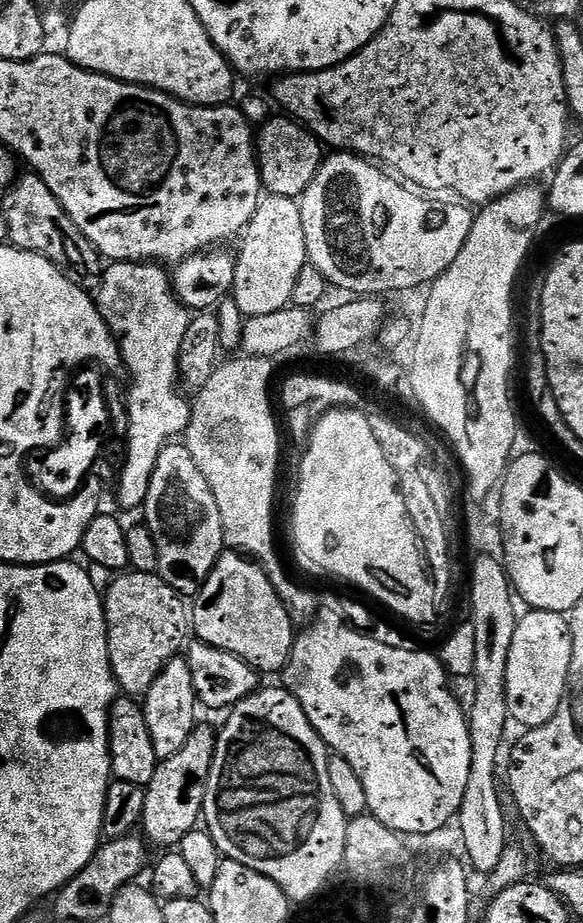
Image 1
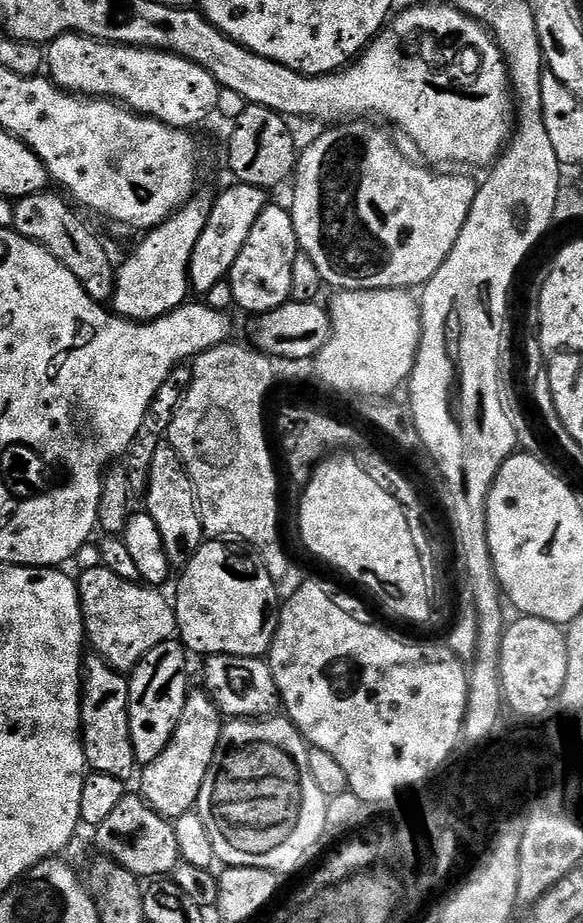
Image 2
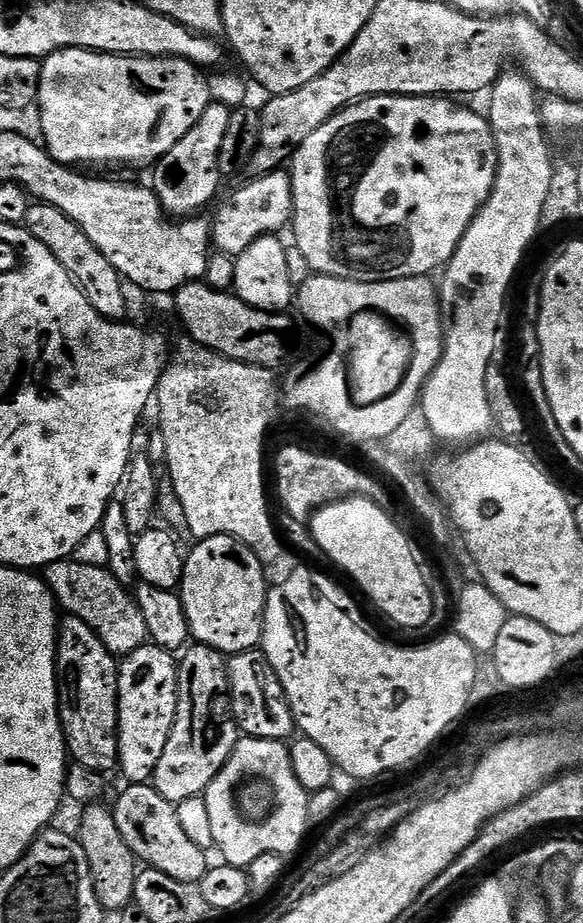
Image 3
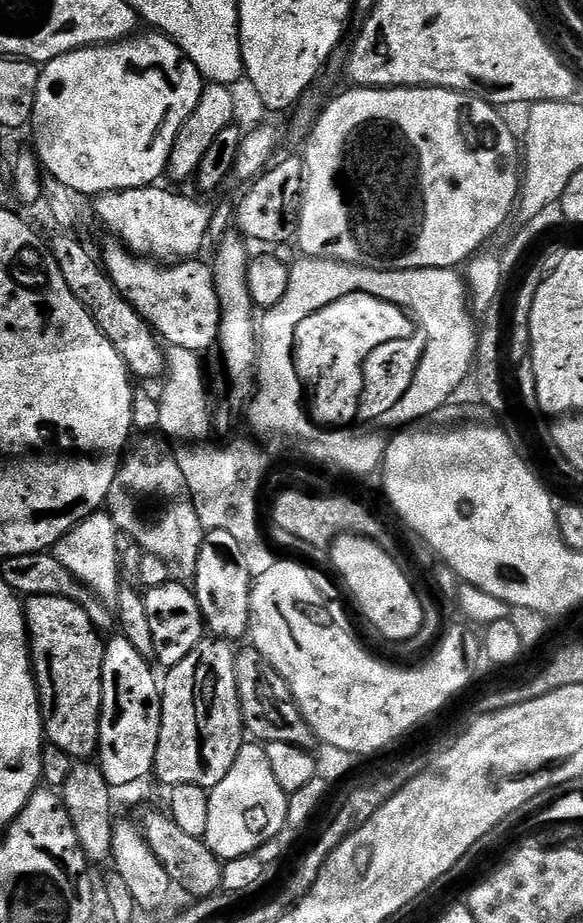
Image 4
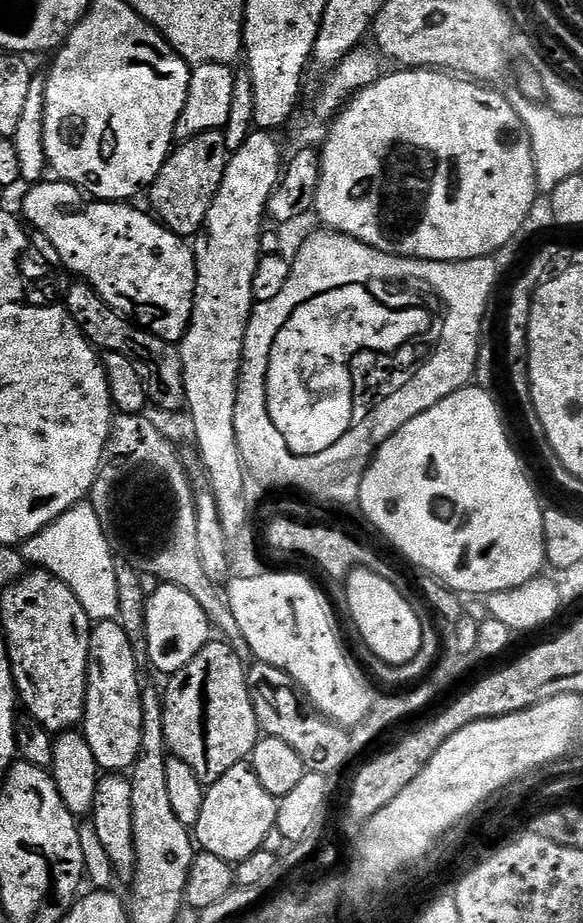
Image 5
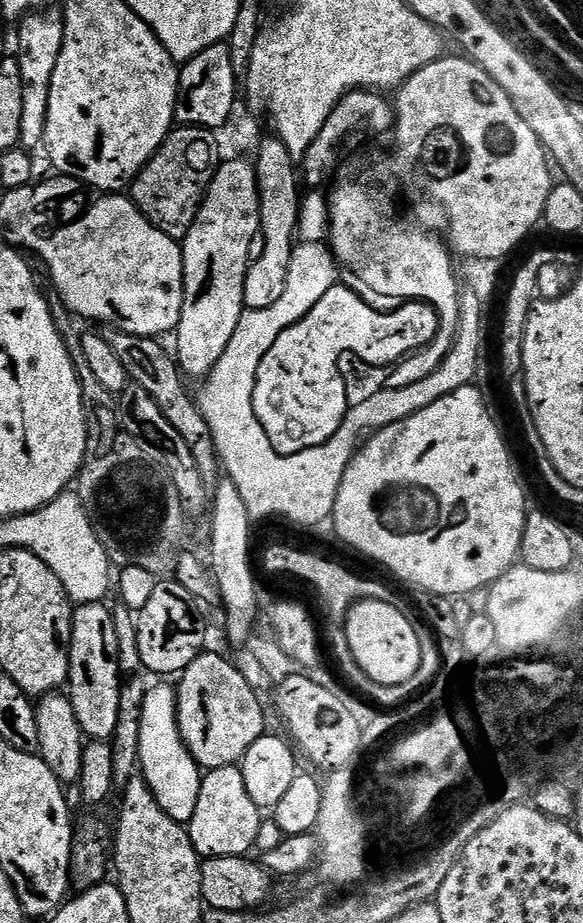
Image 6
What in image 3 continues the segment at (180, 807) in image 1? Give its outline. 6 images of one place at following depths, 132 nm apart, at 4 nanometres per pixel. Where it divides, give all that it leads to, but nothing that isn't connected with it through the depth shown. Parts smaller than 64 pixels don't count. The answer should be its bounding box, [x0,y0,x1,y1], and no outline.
[150,643,238,805]

